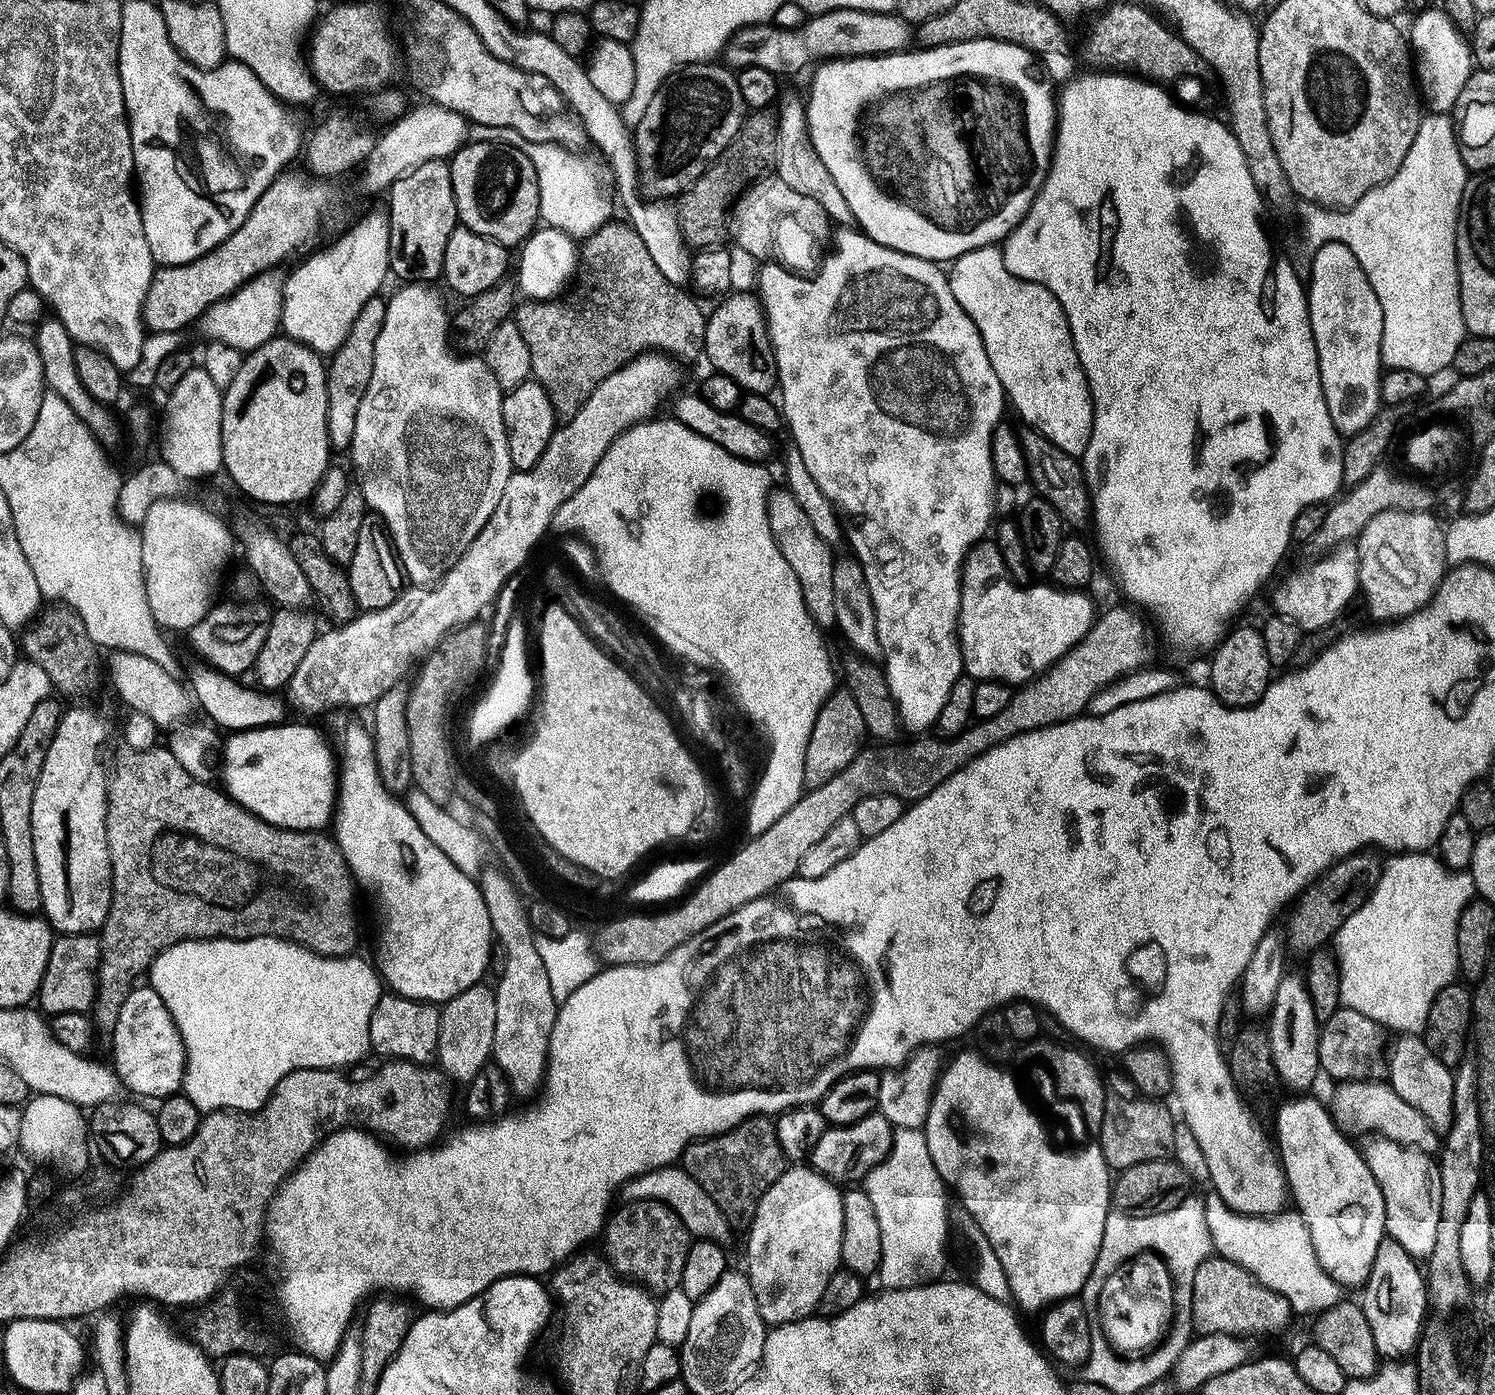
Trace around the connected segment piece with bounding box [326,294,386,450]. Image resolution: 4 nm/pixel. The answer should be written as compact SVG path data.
M377 294L370 298L370 302L366 302L366 306L362 306L358 318L354 318L354 326L350 326L346 342L342 342L339 350L331 353L330 363L327 365L326 430L328 443L333 449L351 449L354 422L358 422L358 406L362 406L366 386L370 386L370 374L374 374L374 342L378 342L382 322L386 322L386 300L383 295Z

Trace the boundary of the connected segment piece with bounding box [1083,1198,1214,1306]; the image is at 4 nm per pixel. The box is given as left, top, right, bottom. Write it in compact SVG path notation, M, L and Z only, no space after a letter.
M1187 1198L1173 1209L1150 1211L1147 1214L1129 1214L1127 1211L1119 1210L1109 1211L1106 1218L1106 1230L1102 1234L1102 1246L1098 1250L1094 1270L1090 1274L1083 1295L1087 1297L1091 1292L1102 1288L1108 1274L1116 1270L1116 1264L1120 1264L1120 1260L1124 1256L1132 1254L1138 1248L1148 1248L1148 1246L1158 1248L1160 1252L1164 1252L1170 1258L1170 1264L1172 1264L1174 1276L1176 1276L1174 1292L1178 1292L1178 1306L1186 1306L1186 1298L1191 1297L1194 1276L1198 1274L1198 1268L1214 1252L1210 1226L1206 1222L1204 1213L1204 1200Z

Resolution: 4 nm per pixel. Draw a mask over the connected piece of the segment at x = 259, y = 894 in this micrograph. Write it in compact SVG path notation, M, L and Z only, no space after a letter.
M108 788L108 809L106 810L106 842L110 850L112 867L112 901L106 914L106 922L99 929L100 969L96 975L96 1002L94 1005L94 1023L101 1033L110 1034L122 1014L122 1002L132 989L137 987L140 975L147 973L160 953L170 946L181 944L183 940L253 940L259 936L273 936L279 940L290 940L294 944L303 944L319 956L351 956L356 948L356 892L357 885L352 879L346 858L331 835L320 830L294 832L279 828L258 818L253 812L247 812L242 805L232 801L224 808L224 842L174 842L174 848L152 848L146 838L146 828L140 818L140 788Z

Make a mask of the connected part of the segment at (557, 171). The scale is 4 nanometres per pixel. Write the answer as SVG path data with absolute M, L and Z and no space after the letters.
M475 125L470 132L472 140L491 141L522 150L534 163L540 187L540 220L547 227L556 228L573 238L585 238L610 220L608 200L596 185L592 168L583 160L583 155L568 151L559 144L534 143L512 129Z

